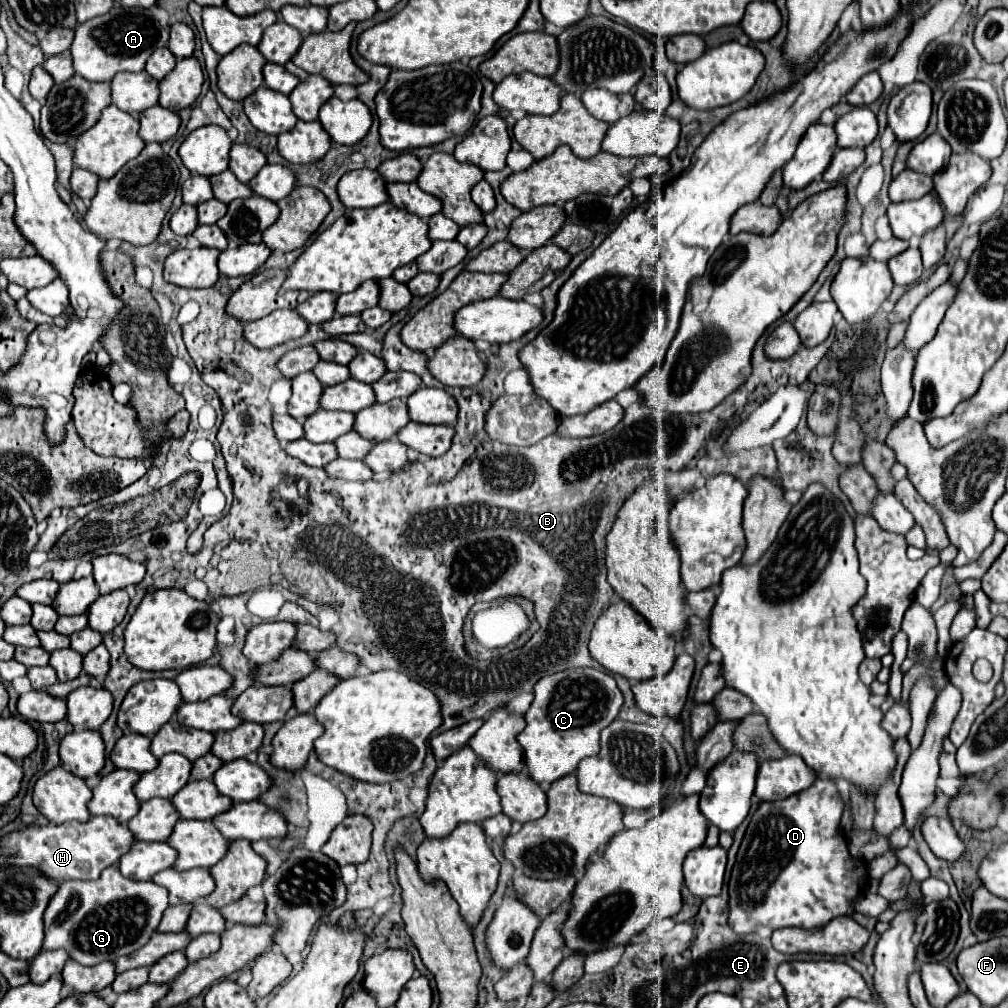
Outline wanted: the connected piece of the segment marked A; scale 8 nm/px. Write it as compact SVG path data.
M115 4L111 12L79 24L69 50L77 74L89 82L111 82L117 72L141 72L153 50L161 46L167 46L167 28L153 18L151 10Z

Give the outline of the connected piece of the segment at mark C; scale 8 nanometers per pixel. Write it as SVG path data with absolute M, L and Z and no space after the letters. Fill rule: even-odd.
M593 668L563 670L541 678L535 684L535 698L525 714L527 726L517 734L517 742L525 750L527 774L541 788L573 774L583 758L599 754L599 734L617 718L621 704L623 694L613 676Z

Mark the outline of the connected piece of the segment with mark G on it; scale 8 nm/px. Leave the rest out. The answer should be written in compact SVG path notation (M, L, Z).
M117 864L109 866L101 878L89 880L89 882L61 882L57 894L51 898L47 910L45 910L45 950L57 950L65 948L73 960L85 966L95 966L105 960L117 960L119 956L127 956L133 950L139 950L149 942L149 938L157 932L157 926L161 922L161 916L165 908L169 906L169 892L147 880L137 882L131 878L125 878L119 874Z

